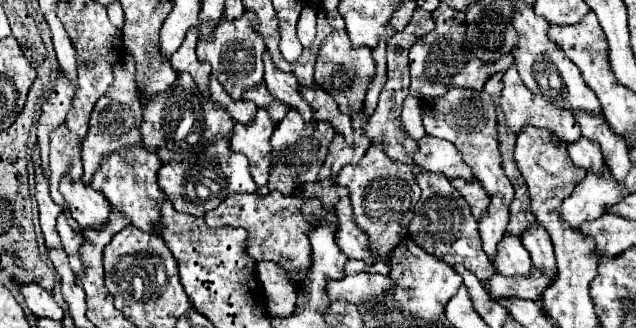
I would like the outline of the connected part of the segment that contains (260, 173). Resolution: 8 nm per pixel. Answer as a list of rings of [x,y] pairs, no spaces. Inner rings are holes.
[[[257,109],[255,119],[251,125],[235,123],[231,133],[231,149],[247,155],[249,169],[253,181],[259,187],[267,185],[269,171],[271,171],[271,133],[275,131],[275,121],[265,109]]]

